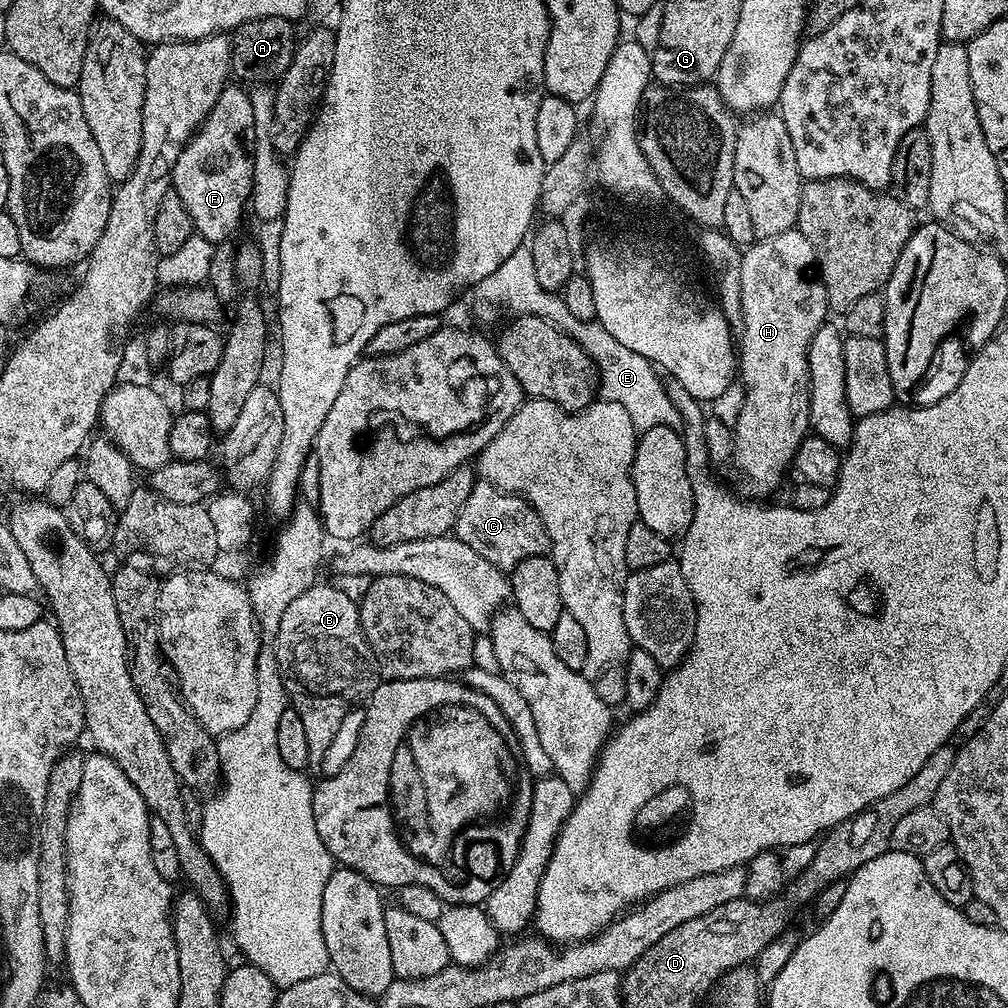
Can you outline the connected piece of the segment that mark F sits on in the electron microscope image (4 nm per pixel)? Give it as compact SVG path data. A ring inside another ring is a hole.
M226 86L222 94L218 94L214 110L206 114L204 123L193 132L182 154L178 154L178 162L174 162L171 191L182 198L182 206L186 206L186 214L190 214L195 235L209 240L209 245L231 241L244 216L244 208L246 212L249 207L256 141L251 95L240 88Z

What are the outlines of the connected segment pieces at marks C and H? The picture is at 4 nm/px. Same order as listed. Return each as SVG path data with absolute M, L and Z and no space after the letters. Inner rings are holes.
M477 479L470 498L466 498L466 506L462 506L458 514L454 535L505 574L511 573L518 562L526 558L549 555L552 546L546 526L542 526L542 518L538 518L532 504L522 496L501 492L490 481L482 479Z
M791 228L782 234L774 234L765 240L757 239L756 243L749 244L743 249L740 261L742 262L742 270L740 271L742 282L742 314L740 315L740 325L738 328L738 380L739 383L744 383L744 401L740 404L740 413L737 414L736 426L734 425L734 465L736 464L737 470L746 479L761 480L766 487L772 490L781 483L782 477L780 475L783 472L785 475L786 469L791 465L794 454L798 450L798 446L810 432L810 425L808 423L808 407L810 406L810 394L808 393L808 387L810 386L808 347L810 346L810 338L814 338L814 334L829 319L830 309L824 283L822 283L818 275L816 255L810 246L810 242L806 242L806 238L801 234L799 228Z

